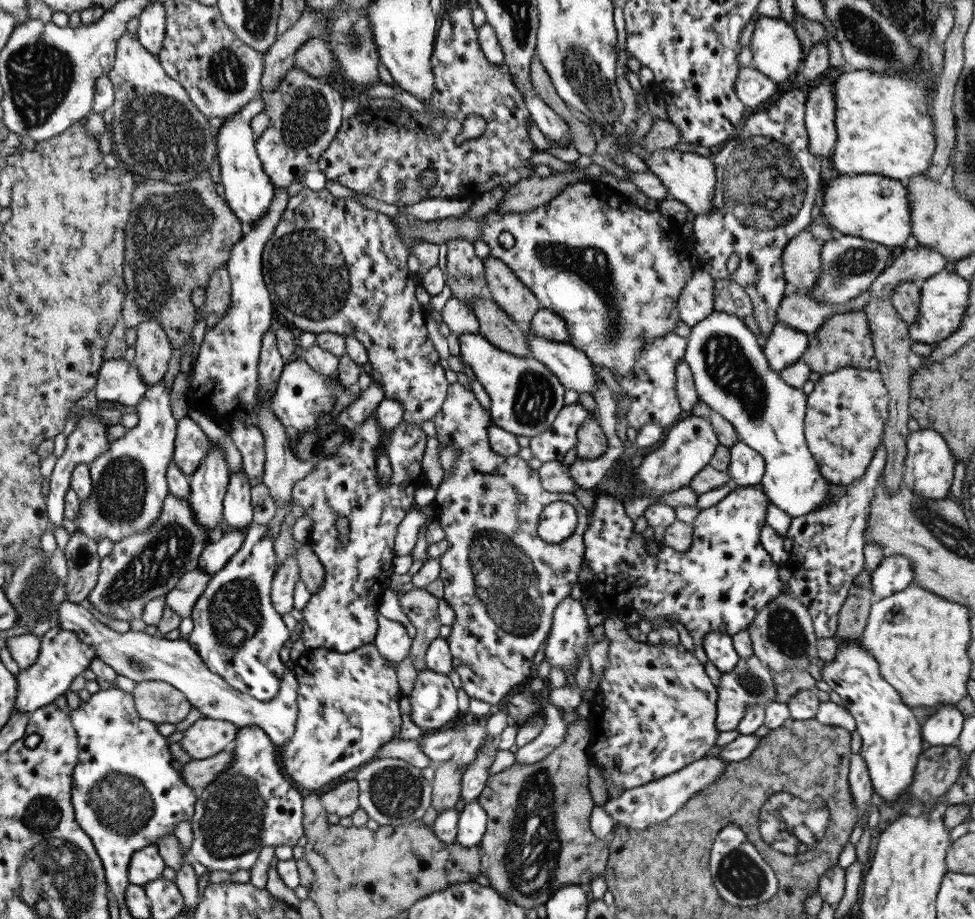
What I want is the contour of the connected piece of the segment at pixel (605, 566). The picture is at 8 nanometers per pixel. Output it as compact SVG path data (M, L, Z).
M761 483L747 487L737 485L718 504L700 511L692 524L694 535L688 551L676 551L662 540L656 540L660 552L652 556L646 551L646 546L654 538L649 533L634 532L635 522L626 514L622 500L606 493L594 492L594 504L584 535L585 565L594 576L587 582L588 591L598 601L600 612L606 619L615 618L619 621L622 616L636 612L640 618L644 616L640 625L649 628L665 625L668 618L682 624L698 646L702 646L706 634L710 632L732 637L747 630L764 606L788 592L787 584L780 580L778 574L780 567L772 561L760 543L760 534L766 525L768 503L770 500Z

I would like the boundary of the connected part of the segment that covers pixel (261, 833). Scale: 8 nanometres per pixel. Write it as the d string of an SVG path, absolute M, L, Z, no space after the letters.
M256 726L238 728L238 734L232 742L234 762L226 768L212 784L197 791L197 804L190 823L193 831L193 841L190 854L200 864L208 869L208 874L214 870L238 872L248 870L256 864L260 851L266 846L296 846L304 836L303 798L294 782L285 775L283 767L276 760L275 744L268 734Z

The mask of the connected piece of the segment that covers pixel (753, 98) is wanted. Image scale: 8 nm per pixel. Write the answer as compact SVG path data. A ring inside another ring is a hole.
M741 68L735 91L745 107L756 110L757 106L764 104L778 92L778 86L774 80L756 69Z

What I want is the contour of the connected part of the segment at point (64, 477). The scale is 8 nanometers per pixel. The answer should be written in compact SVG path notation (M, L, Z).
M82 414L82 418L76 423L76 428L67 436L66 448L64 453L56 461L55 467L50 476L50 491L46 498L47 517L49 522L54 525L54 528L60 528L64 522L64 495L68 488L70 488L70 475L74 467L78 463L90 464L94 459L98 458L100 454L106 452L110 447L110 441L107 435L107 429L110 424L104 424L102 418L98 418L98 414Z

